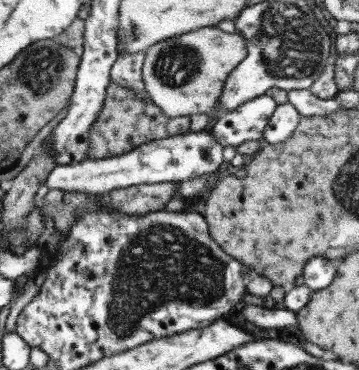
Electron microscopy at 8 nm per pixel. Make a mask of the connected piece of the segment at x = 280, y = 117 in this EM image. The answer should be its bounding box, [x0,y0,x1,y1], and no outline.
[264,103,300,144]

